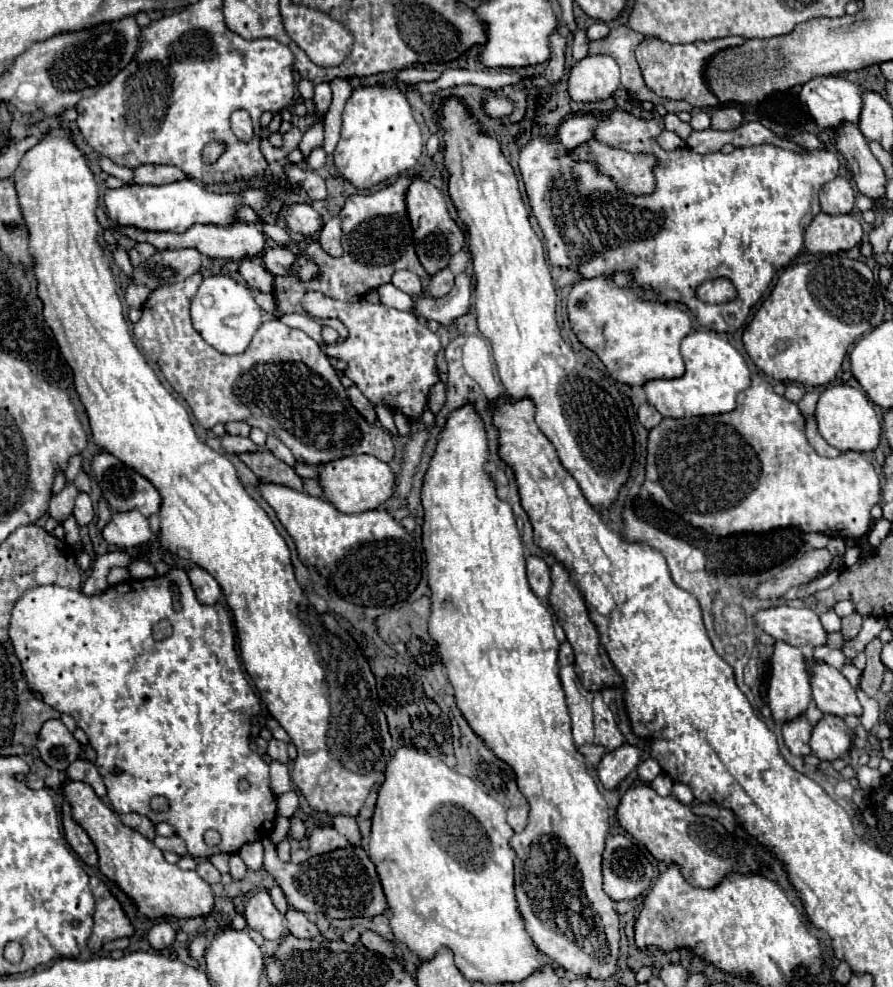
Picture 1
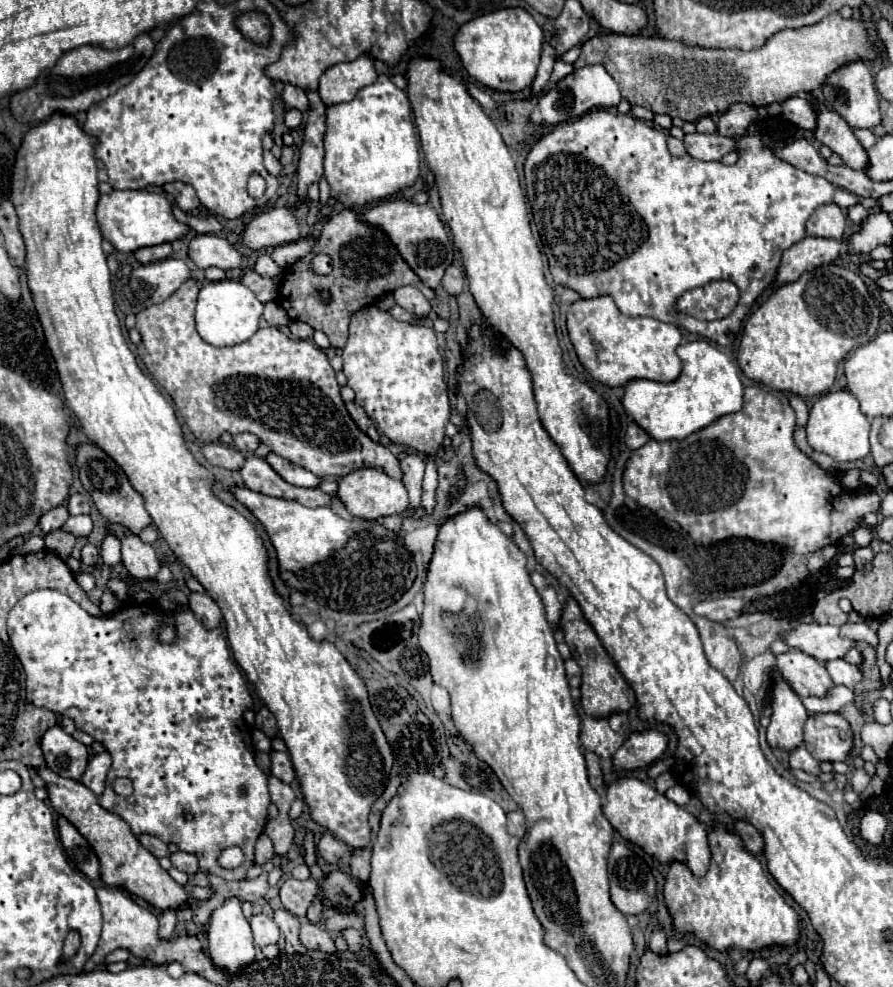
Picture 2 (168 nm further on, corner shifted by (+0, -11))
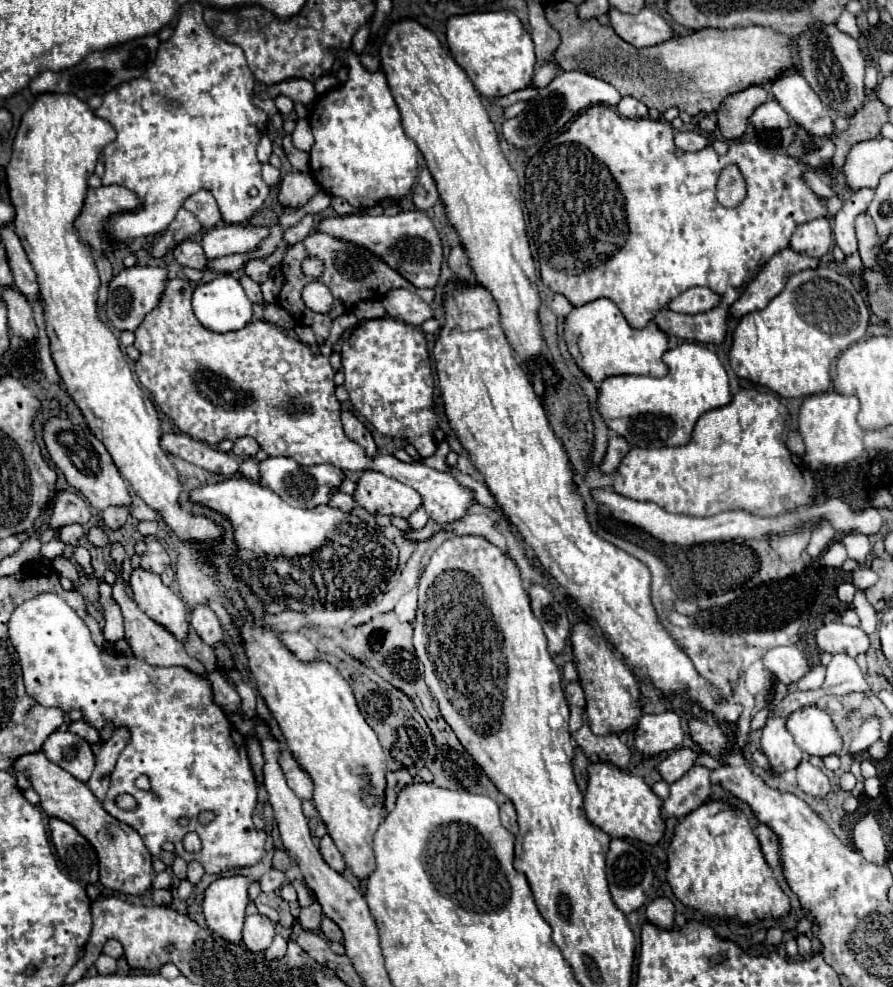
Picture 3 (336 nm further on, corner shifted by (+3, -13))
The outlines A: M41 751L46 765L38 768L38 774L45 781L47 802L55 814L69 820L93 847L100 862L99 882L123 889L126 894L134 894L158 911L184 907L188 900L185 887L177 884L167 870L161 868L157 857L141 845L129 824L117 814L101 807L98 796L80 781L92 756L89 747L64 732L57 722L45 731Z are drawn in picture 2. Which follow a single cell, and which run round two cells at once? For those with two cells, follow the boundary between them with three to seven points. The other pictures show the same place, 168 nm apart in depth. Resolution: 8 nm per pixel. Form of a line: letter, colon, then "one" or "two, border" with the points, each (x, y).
A: two, border (45, 766), (54, 773), (79, 780)

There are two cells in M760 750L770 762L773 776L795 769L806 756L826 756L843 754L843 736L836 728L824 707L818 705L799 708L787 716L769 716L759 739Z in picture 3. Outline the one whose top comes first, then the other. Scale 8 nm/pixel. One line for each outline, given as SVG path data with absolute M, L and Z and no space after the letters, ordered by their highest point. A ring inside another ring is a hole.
M818 705L799 708L786 722L796 745L805 755L826 758L843 754L843 736L824 707Z
M769 716L759 739L759 749L770 762L773 776L795 769L806 758L786 728L787 720L787 716Z

